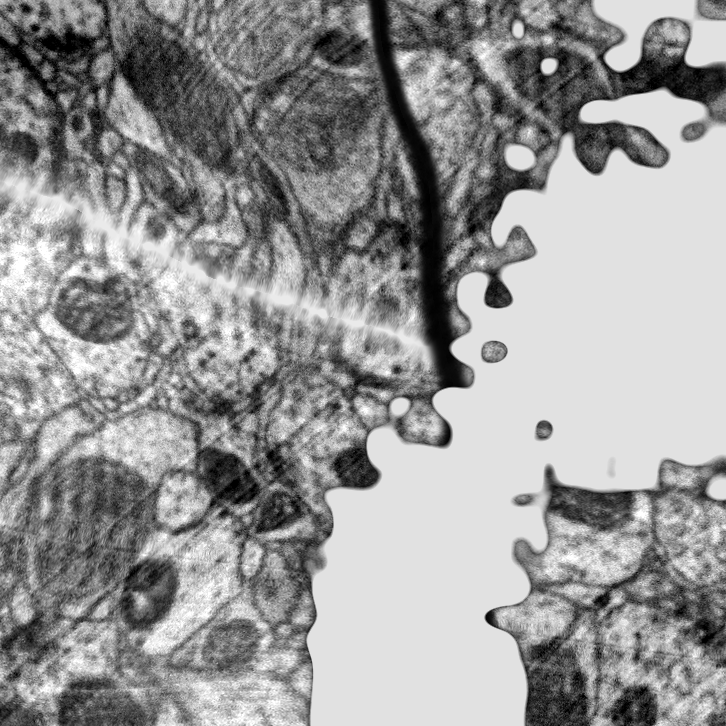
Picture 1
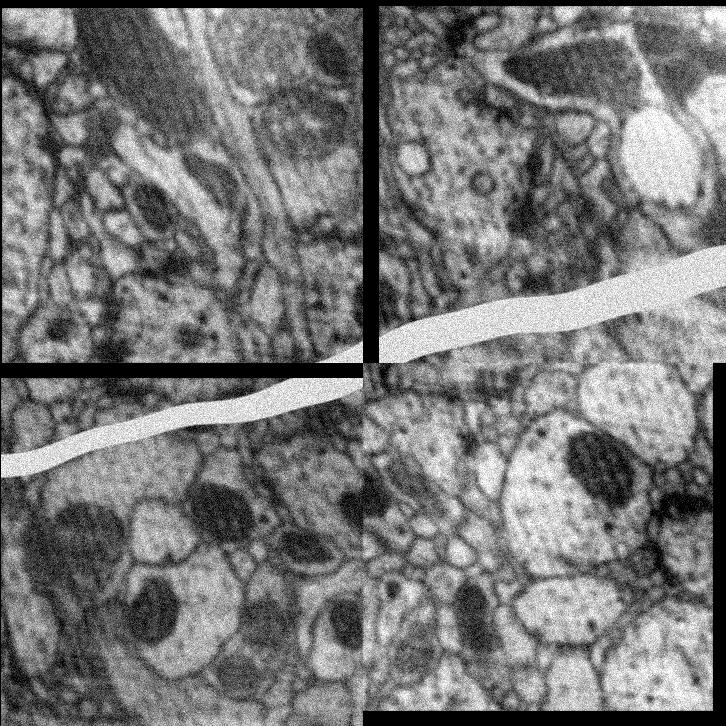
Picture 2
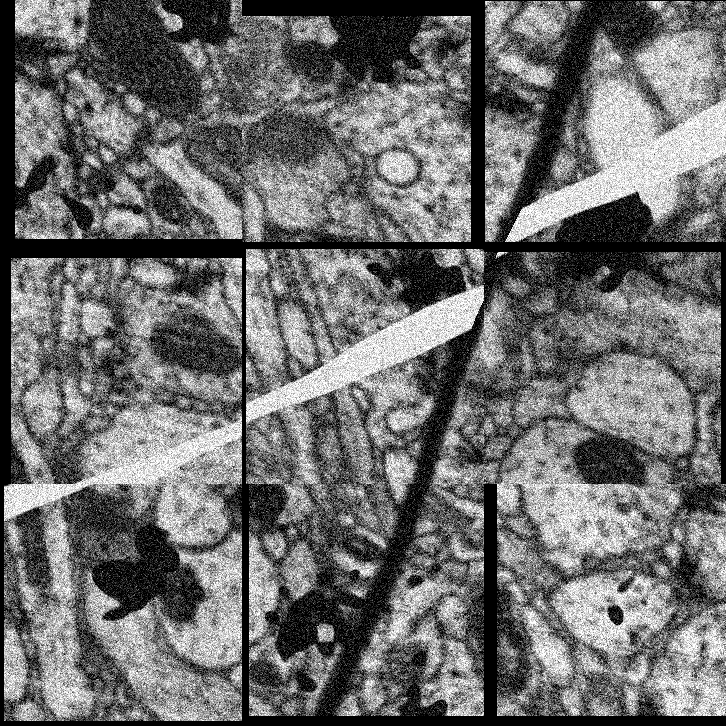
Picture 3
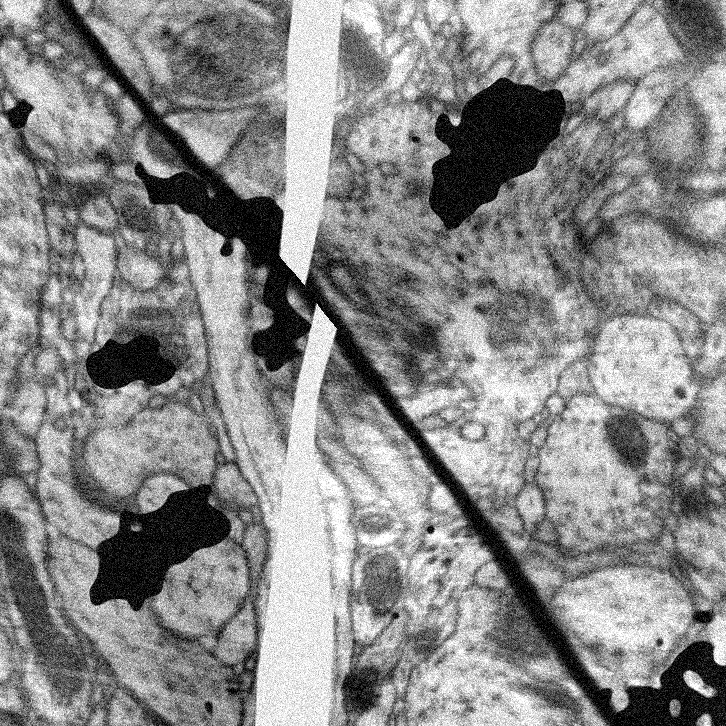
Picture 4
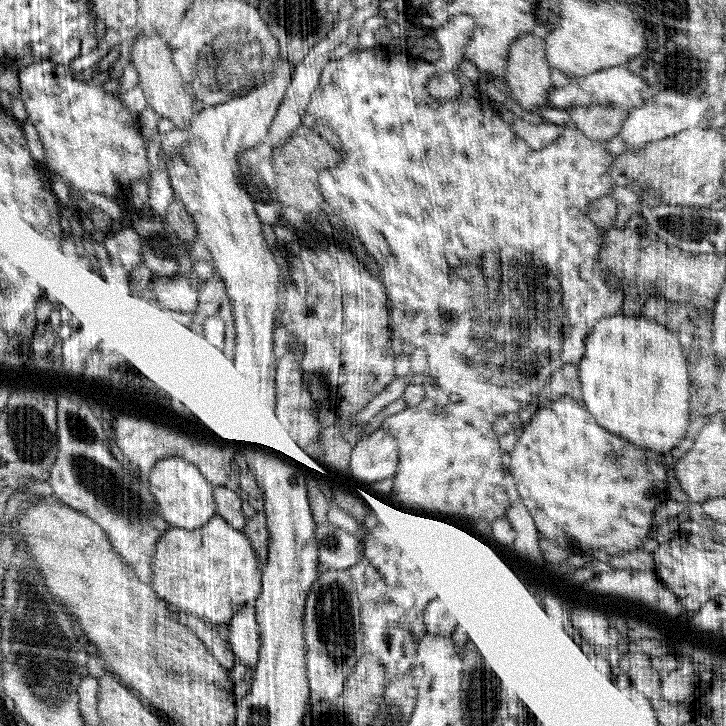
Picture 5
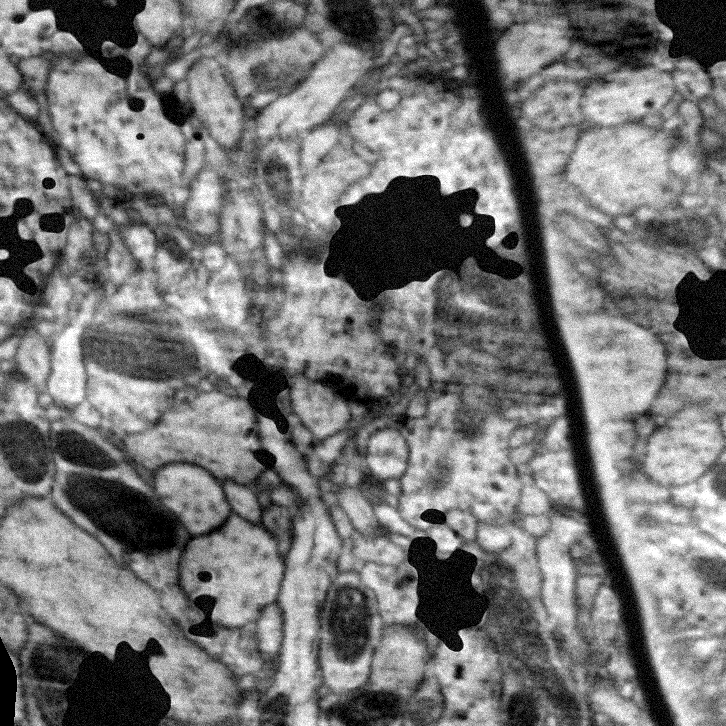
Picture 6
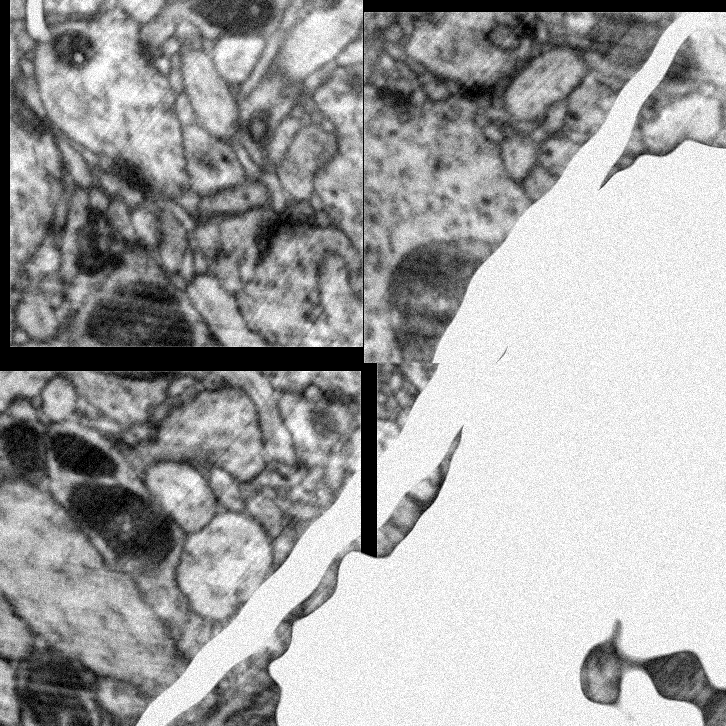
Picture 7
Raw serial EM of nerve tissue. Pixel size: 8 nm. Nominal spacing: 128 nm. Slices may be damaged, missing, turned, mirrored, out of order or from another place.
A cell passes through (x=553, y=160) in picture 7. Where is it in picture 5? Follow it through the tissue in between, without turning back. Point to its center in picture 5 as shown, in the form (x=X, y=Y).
(x=490, y=258)

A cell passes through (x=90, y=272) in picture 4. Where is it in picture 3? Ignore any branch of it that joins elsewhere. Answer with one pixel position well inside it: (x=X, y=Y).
(x=122, y=225)

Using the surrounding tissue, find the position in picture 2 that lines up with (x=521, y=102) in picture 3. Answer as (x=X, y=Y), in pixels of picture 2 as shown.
(x=504, y=110)

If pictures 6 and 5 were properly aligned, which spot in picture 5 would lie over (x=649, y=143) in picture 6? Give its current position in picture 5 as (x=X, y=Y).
(x=689, y=152)

